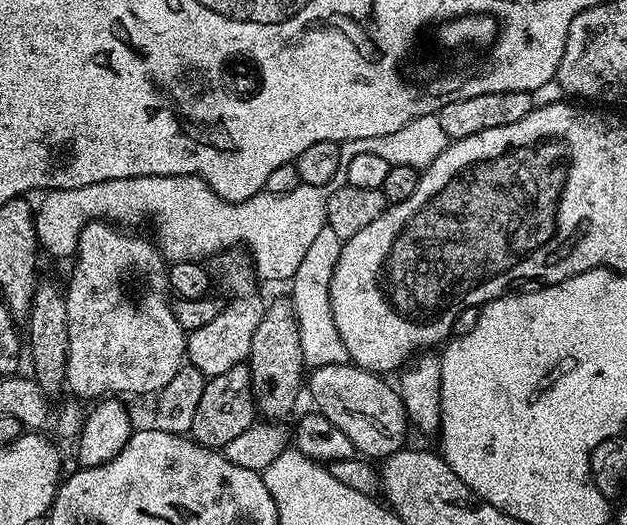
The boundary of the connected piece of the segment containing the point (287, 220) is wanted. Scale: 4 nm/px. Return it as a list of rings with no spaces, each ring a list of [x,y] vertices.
[[[139,176],[138,178],[118,178],[110,182],[94,182],[90,186],[78,186],[77,188],[54,188],[43,193],[44,201],[41,202],[40,208],[35,209],[34,215],[36,218],[36,238],[41,249],[44,248],[52,256],[76,256],[76,247],[80,241],[80,235],[85,226],[92,220],[107,220],[109,224],[117,226],[127,226],[129,229],[136,230],[140,223],[147,216],[153,216],[156,219],[156,232],[160,235],[160,244],[158,240],[158,248],[161,248],[166,255],[169,256],[169,261],[177,260],[194,260],[197,262],[203,261],[203,256],[219,257],[221,254],[227,253],[229,250],[236,250],[239,244],[245,244],[247,255],[250,257],[250,263],[254,269],[255,275],[260,276],[264,280],[284,280],[291,281],[292,275],[298,270],[302,258],[306,255],[306,250],[310,250],[310,246],[314,242],[314,238],[318,238],[318,234],[322,234],[326,230],[328,219],[326,218],[326,202],[330,198],[330,194],[334,194],[337,185],[335,183],[324,184],[320,188],[318,186],[310,186],[309,184],[301,184],[298,190],[290,190],[290,194],[270,194],[266,190],[252,196],[249,200],[243,200],[237,204],[231,204],[230,201],[224,200],[218,194],[214,194],[214,190],[210,190],[210,186],[201,176]]]

